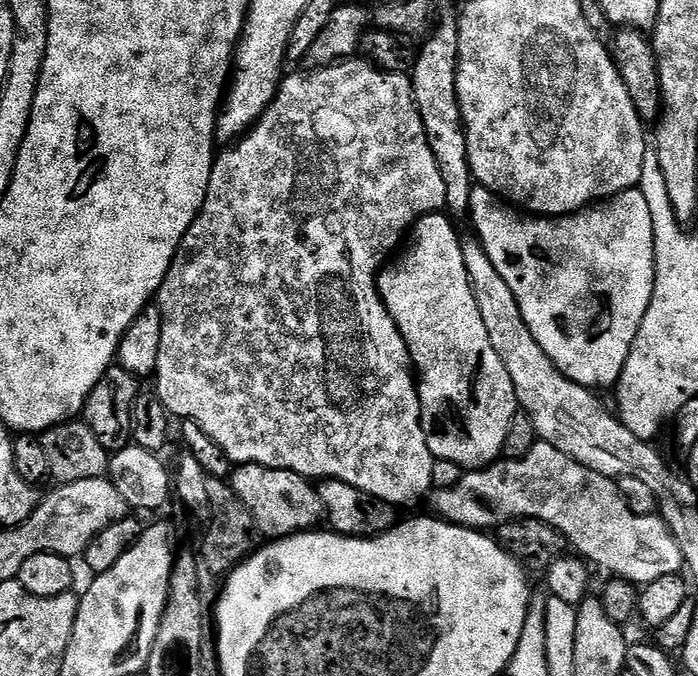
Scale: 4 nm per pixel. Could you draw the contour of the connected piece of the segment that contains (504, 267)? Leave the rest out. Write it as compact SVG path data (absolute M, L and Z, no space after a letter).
M473 187L470 194L470 206L468 216L476 227L475 235L480 245L486 250L490 262L494 262L494 270L506 278L506 286L514 290L514 298L518 298L518 306L522 310L522 318L534 334L538 346L554 362L554 366L566 378L570 378L576 384L584 388L601 390L600 388L611 389L618 381L622 370L626 366L626 358L630 354L630 346L634 346L634 338L638 334L638 326L642 326L642 318L646 318L646 310L652 301L654 286L656 285L656 267L654 266L654 221L650 219L650 209L646 198L642 198L639 187L627 188L617 196L609 196L607 200L601 200L589 207L580 209L579 212L572 212L568 216L542 217L535 214L521 214L513 210L501 197L491 192L489 188Z

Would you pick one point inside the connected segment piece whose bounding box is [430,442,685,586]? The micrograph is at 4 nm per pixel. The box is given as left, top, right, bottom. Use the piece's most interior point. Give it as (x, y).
(587, 508)

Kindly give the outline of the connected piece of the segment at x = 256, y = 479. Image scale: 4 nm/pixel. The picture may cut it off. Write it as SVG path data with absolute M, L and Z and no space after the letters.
M242 464L231 469L230 483L234 494L242 498L246 510L254 514L261 537L283 540L298 532L313 531L319 525L316 523L325 519L317 485L307 476L299 476L285 468Z

